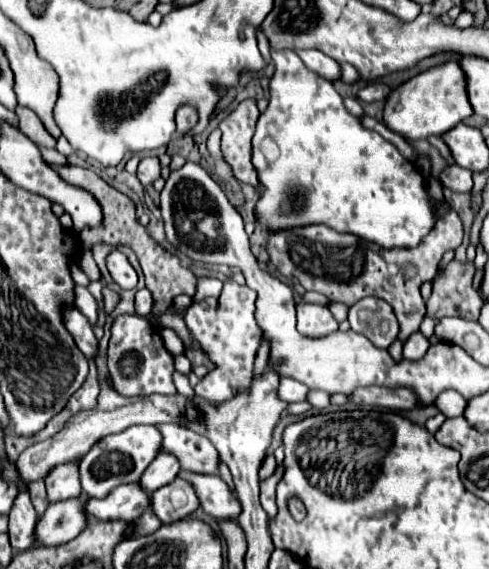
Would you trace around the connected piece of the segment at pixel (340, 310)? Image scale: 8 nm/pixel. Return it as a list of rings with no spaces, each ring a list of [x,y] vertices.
[[[328,301],[328,305],[326,305],[328,309],[330,309],[330,313],[334,315],[334,319],[340,323],[340,321],[344,321],[346,319],[346,315],[348,315],[348,307],[344,305],[344,303],[336,303],[336,301]]]

